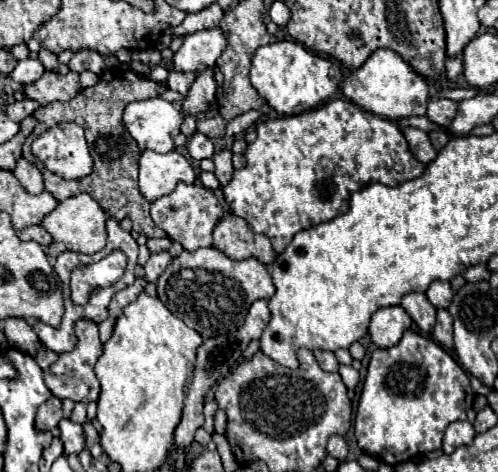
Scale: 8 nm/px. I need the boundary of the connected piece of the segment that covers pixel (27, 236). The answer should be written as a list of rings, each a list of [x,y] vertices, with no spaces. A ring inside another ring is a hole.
[[[40,224],[28,226],[28,228],[20,230],[20,232],[18,232],[18,238],[24,240],[24,242],[34,240],[34,242],[38,242],[38,244],[42,244],[42,246],[50,246],[50,244],[52,244],[52,236],[50,236]]]

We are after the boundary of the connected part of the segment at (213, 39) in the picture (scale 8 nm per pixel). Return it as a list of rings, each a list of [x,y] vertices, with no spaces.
[[[212,28],[212,30],[204,30],[204,32],[196,32],[184,38],[182,48],[174,54],[172,58],[172,70],[176,72],[202,72],[204,68],[210,68],[216,64],[216,58],[222,54],[226,44],[226,36],[220,28]]]

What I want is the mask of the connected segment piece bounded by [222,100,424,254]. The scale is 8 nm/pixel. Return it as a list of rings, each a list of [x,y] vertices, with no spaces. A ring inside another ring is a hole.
[[[332,100],[298,116],[282,116],[260,122],[256,132],[256,140],[248,144],[244,152],[246,166],[242,170],[234,170],[230,184],[222,190],[230,212],[244,218],[256,234],[268,236],[272,248],[278,254],[286,250],[294,234],[346,214],[350,196],[364,186],[374,182],[384,186],[398,186],[406,180],[414,180],[424,172],[424,164],[420,164],[408,152],[408,144],[396,124],[358,108],[348,100]]]

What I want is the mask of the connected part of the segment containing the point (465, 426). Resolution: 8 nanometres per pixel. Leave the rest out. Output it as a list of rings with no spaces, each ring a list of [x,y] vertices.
[[[464,420],[464,422],[452,422],[452,424],[448,424],[448,428],[444,430],[444,444],[442,444],[442,450],[446,452],[446,454],[452,454],[458,446],[466,446],[466,444],[470,444],[472,440],[474,440],[474,436],[476,436],[476,432],[474,432],[474,428],[472,428],[472,424],[468,422],[468,420]]]

